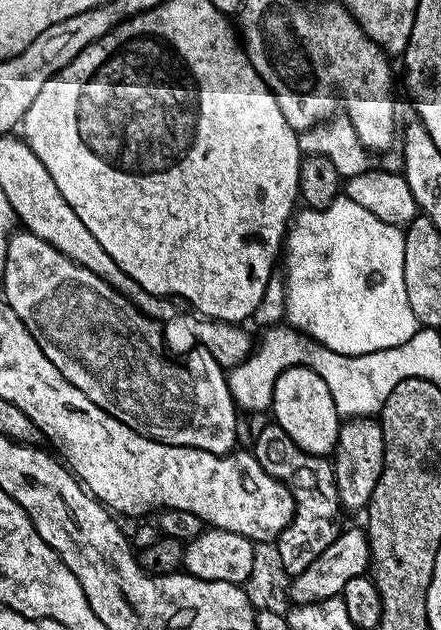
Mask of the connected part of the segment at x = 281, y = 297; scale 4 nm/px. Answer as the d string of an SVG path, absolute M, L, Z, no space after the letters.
M339 196L323 210L299 209L284 239L286 286L282 272L276 270L268 280L260 304L251 314L251 323L267 330L285 319L300 333L324 344L324 348L348 356L380 352L412 340L420 323L416 312L412 312L412 304L408 304L408 288L404 288L405 239L403 227L382 222L345 196Z

